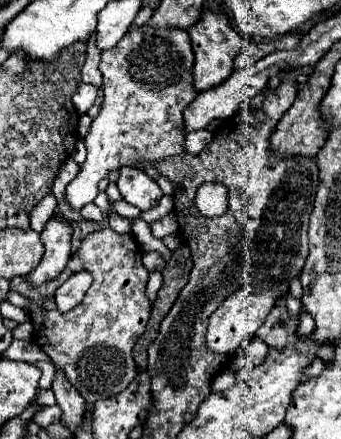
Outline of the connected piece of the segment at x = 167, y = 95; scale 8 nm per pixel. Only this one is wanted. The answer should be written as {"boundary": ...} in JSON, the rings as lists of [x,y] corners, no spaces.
{"boundary":[[[142,24],[130,30],[118,46],[102,52],[102,108],[86,134],[88,158],[78,176],[66,186],[66,200],[74,210],[80,212],[84,204],[96,198],[98,182],[110,170],[146,162],[146,172],[158,180],[154,162],[184,150],[182,110],[198,96],[192,84],[192,64],[190,36],[182,28],[152,28],[150,24]]]}

